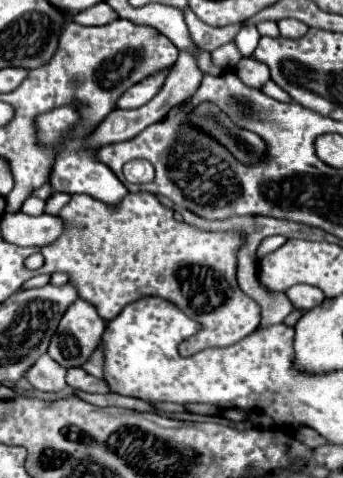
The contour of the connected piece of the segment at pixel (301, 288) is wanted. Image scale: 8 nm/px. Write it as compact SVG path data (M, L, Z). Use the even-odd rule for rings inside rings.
M293 285L287 289L287 297L295 308L305 310L317 307L325 299L323 291L313 285Z

